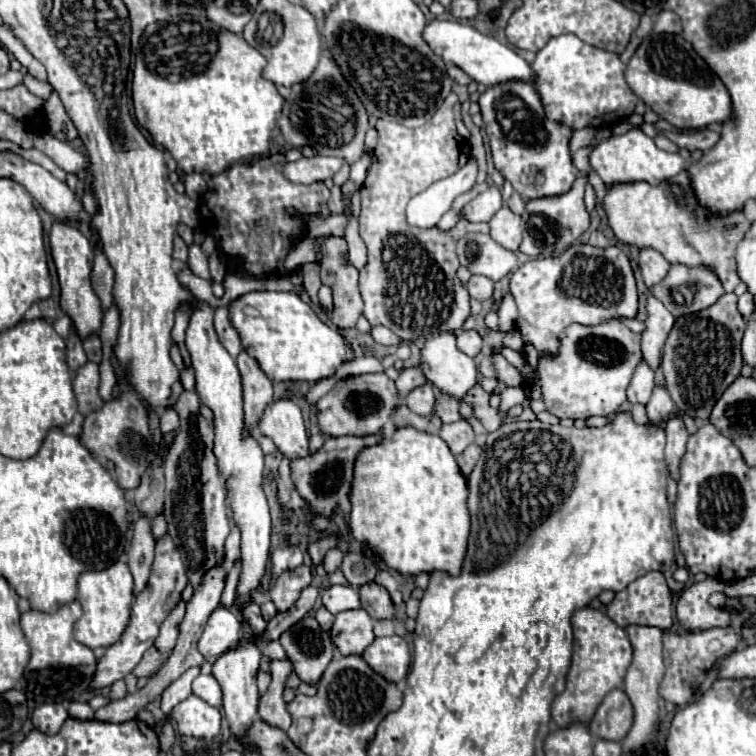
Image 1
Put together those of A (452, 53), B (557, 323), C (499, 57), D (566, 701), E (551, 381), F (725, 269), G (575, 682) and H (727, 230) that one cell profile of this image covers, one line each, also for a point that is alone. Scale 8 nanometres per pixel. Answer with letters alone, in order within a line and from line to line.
A C
B
D G
E
F H

